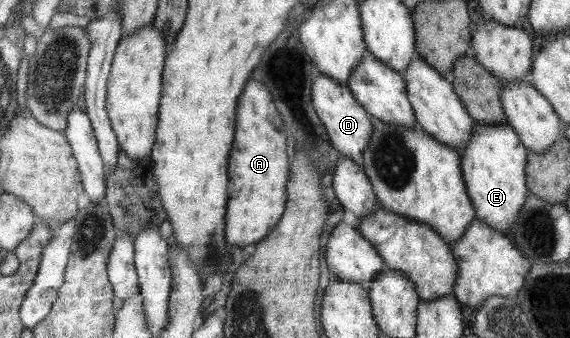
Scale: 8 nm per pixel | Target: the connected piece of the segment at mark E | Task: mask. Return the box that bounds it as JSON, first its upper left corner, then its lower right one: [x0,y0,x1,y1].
[459,123,530,235]

